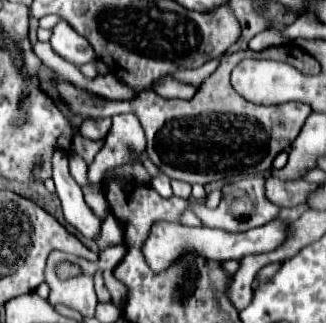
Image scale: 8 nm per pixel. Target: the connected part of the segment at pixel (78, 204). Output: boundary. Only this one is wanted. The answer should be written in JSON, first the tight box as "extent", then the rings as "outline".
{"extent":[51,151,101,239],"outline":[[[55,151],[55,155],[51,157],[51,177],[55,181],[57,197],[61,199],[63,205],[65,221],[73,225],[81,235],[93,239],[99,233],[101,221],[91,213],[91,209],[83,201],[81,187],[69,175],[67,155],[63,151]]]}

